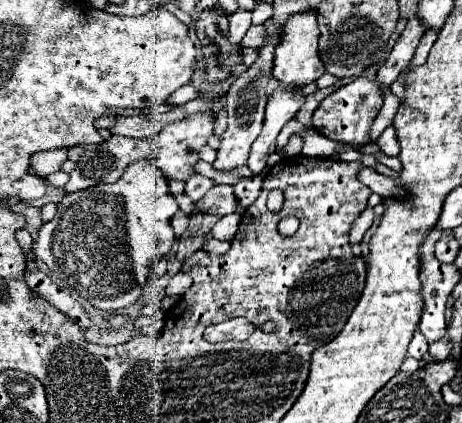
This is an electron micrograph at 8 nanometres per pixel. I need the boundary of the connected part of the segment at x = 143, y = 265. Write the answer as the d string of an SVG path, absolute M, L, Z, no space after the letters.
M146 156L130 164L114 184L66 194L58 204L56 216L40 228L30 256L44 264L60 286L74 290L92 306L104 312L122 310L140 298L142 286L146 284L146 270L148 277L154 271L152 262L160 260L162 252L172 248L176 236L170 218L176 210L178 202L168 190L166 176L154 158Z

